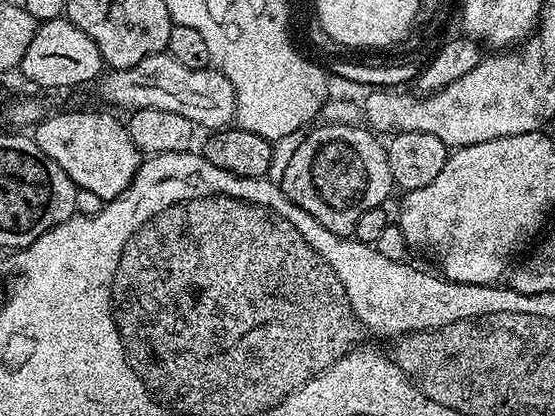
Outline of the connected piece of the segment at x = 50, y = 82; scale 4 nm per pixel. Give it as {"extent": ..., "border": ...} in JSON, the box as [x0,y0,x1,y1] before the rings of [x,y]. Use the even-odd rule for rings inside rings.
{"extent":[20,16,104,90],"border":[[[63,16],[53,18],[39,25],[36,36],[32,36],[32,44],[28,44],[28,52],[24,52],[24,60],[20,73],[34,86],[43,86],[46,90],[62,90],[65,86],[82,86],[103,73],[104,63],[100,56],[100,48],[96,48],[96,40],[88,36],[88,32],[80,32],[76,24]]]}

